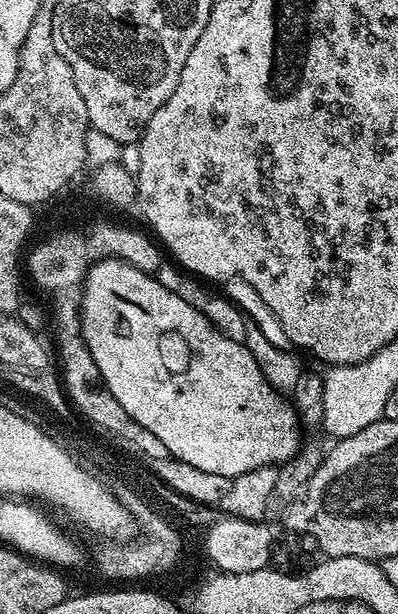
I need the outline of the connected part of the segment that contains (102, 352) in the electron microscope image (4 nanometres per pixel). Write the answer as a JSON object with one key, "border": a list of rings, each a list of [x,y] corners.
{"border":[[[104,258],[96,261],[88,268],[86,281],[82,285],[81,319],[83,337],[89,346],[89,352],[93,354],[93,362],[97,362],[97,370],[99,377],[103,380],[104,388],[108,388],[113,394],[113,398],[117,398],[117,402],[121,402],[125,414],[129,414],[137,422],[141,422],[141,426],[145,426],[145,430],[149,430],[149,434],[157,434],[157,438],[161,438],[161,442],[165,442],[168,453],[172,457],[183,460],[198,470],[234,478],[249,470],[283,465],[298,454],[301,445],[301,437],[299,438],[301,423],[292,401],[282,391],[272,387],[267,380],[267,375],[261,370],[257,358],[253,358],[253,354],[244,343],[217,331],[209,322],[209,318],[205,318],[205,314],[201,314],[196,308],[189,306],[189,302],[185,302],[185,298],[177,298],[177,294],[173,294],[173,290],[165,290],[165,286],[161,286],[161,282],[157,282],[154,276],[137,270],[125,260]]]}

